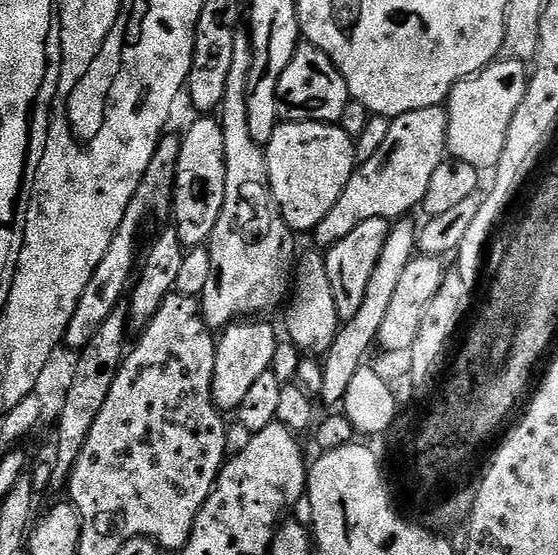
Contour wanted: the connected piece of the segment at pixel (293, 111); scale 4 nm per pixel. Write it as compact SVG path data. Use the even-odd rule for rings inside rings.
M299 43L292 62L288 62L278 83L278 114L286 122L316 122L317 124L338 124L344 110L350 105L350 91L344 82L342 72L315 44Z

